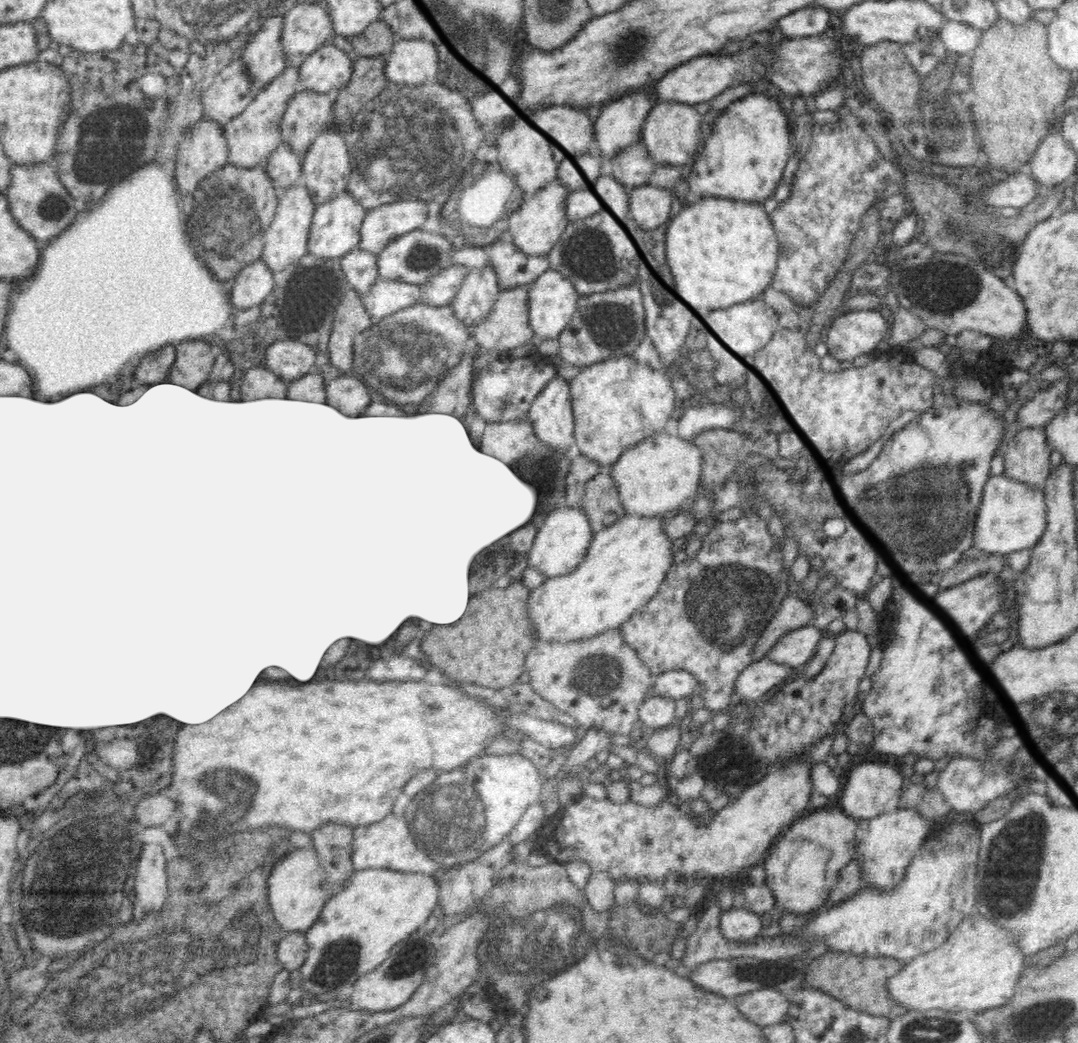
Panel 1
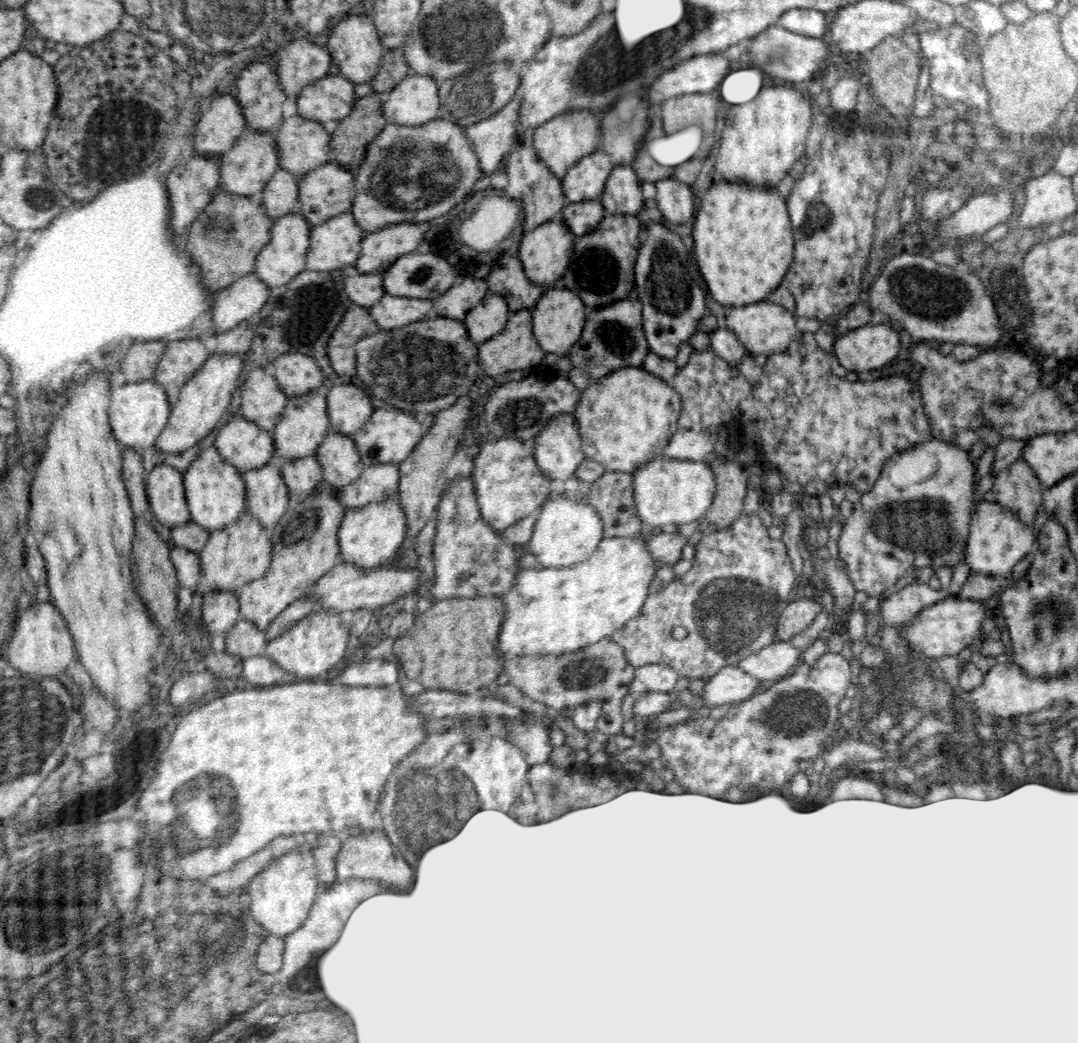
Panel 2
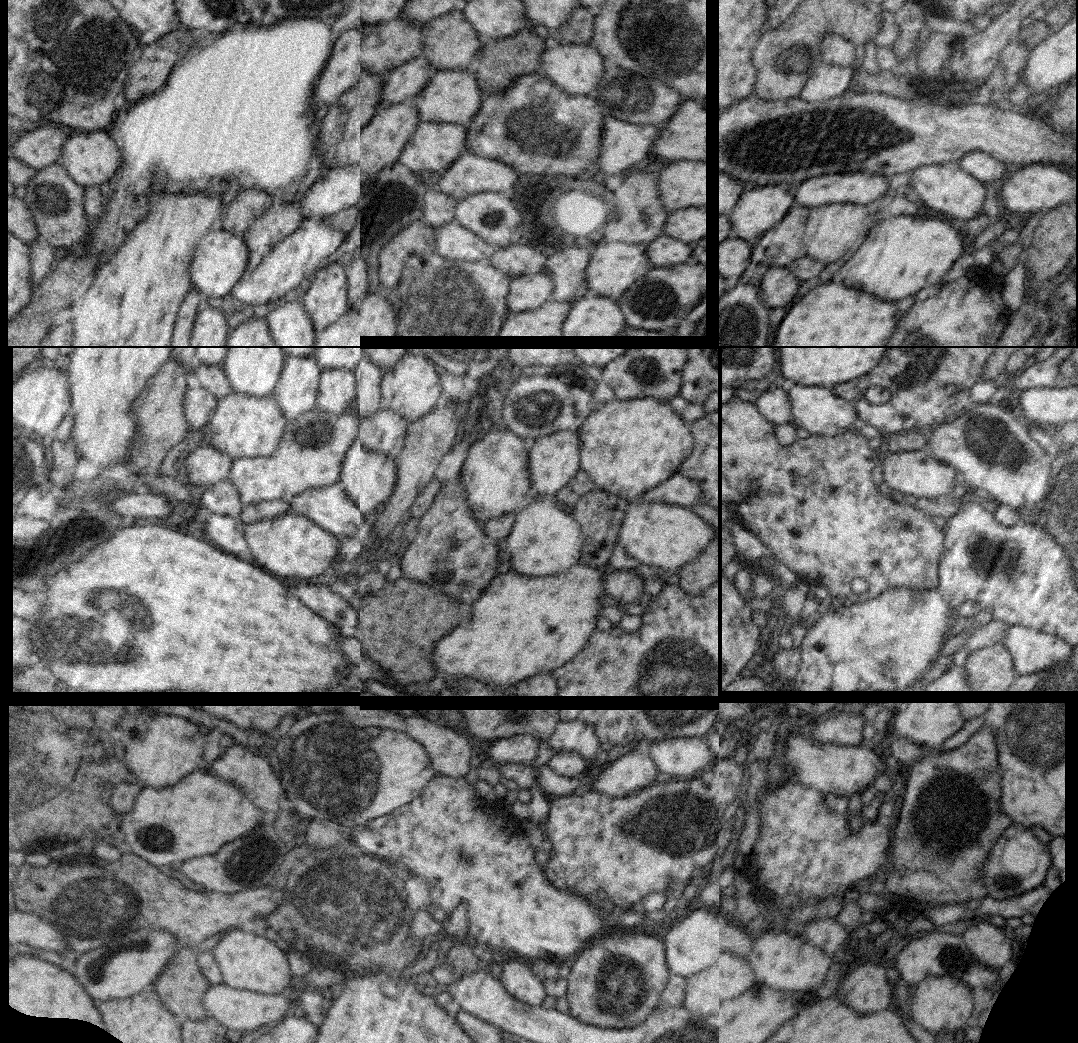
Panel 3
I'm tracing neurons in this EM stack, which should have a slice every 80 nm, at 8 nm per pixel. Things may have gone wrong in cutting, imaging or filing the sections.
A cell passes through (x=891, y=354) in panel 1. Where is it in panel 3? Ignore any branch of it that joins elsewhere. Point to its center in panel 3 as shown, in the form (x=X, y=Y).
(x=815, y=507)

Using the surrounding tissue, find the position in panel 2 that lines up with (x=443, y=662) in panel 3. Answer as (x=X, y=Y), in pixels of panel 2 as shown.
(x=497, y=665)

